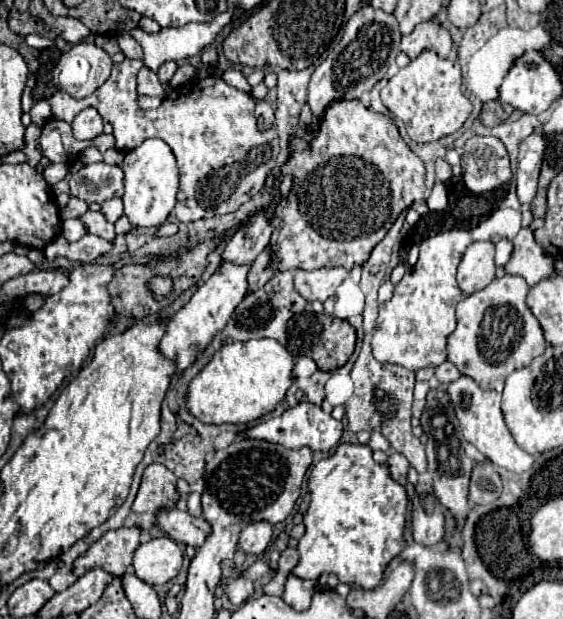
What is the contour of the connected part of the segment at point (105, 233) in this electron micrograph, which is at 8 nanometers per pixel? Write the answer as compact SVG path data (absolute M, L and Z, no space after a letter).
M86 210L82 216L80 216L84 228L88 234L96 234L104 240L114 240L116 234L114 234L114 224L110 224L102 212L92 212L92 210Z

